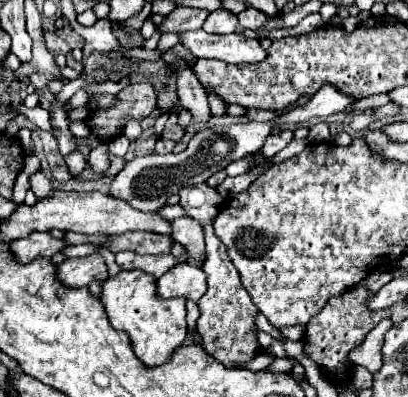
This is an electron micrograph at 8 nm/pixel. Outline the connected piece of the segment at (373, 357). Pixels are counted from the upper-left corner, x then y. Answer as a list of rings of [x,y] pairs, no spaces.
[[[382,318],[374,330],[370,330],[366,334],[366,338],[354,348],[350,350],[348,358],[352,364],[360,364],[364,368],[368,368],[370,372],[376,372],[382,366],[382,354],[380,348],[384,344],[384,334],[386,330],[392,326],[390,318]]]

